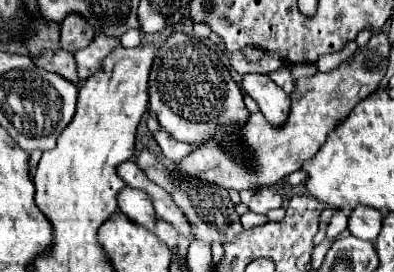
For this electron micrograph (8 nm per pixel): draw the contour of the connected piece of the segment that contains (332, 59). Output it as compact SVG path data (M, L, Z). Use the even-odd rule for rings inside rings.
M349 42L343 50L339 50L339 52L335 52L335 54L327 54L327 56L321 56L317 62L315 62L315 68L319 70L319 72L331 72L335 66L339 66L345 58L349 58L353 52L355 52L355 48L357 48L357 44L355 42Z

